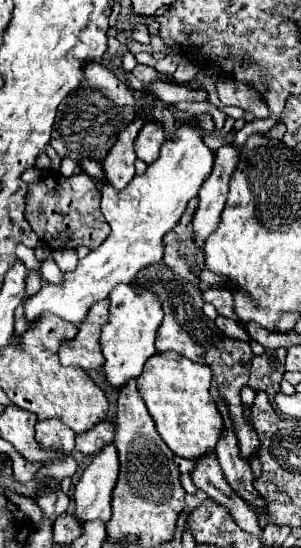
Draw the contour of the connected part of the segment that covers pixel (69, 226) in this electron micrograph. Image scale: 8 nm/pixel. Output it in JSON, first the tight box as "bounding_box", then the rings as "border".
{"bounding_box":[24,172,110,250],"border":[[[50,172],[40,182],[28,184],[24,214],[32,230],[52,250],[78,248],[78,246],[94,250],[110,234],[110,226],[100,210],[100,192],[92,182],[92,178],[84,172],[76,172],[70,178],[64,178],[60,172]]]}

